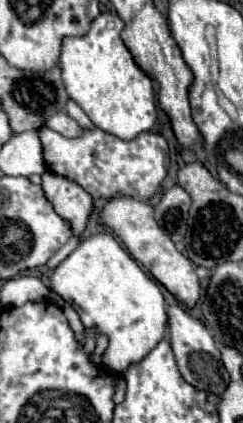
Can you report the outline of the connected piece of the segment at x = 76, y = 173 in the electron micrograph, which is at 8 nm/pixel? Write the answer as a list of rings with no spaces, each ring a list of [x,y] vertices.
[[[44,126],[40,130],[40,142],[44,148],[44,162],[48,170],[80,184],[92,198],[108,200],[114,196],[132,196],[148,200],[160,190],[160,184],[166,178],[168,144],[160,134],[142,132],[134,140],[126,142],[94,128],[84,130],[80,138],[68,140]]]

